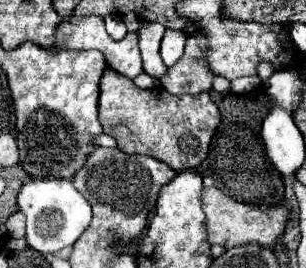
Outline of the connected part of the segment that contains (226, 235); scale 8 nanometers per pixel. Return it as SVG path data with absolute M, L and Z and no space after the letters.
M209 187L201 193L203 211L205 211L205 229L207 229L207 241L211 245L221 245L225 249L245 245L245 243L259 243L263 247L273 247L275 239L285 231L287 223L287 207L285 205L251 205L251 203L239 203L231 197L227 197L221 189Z

